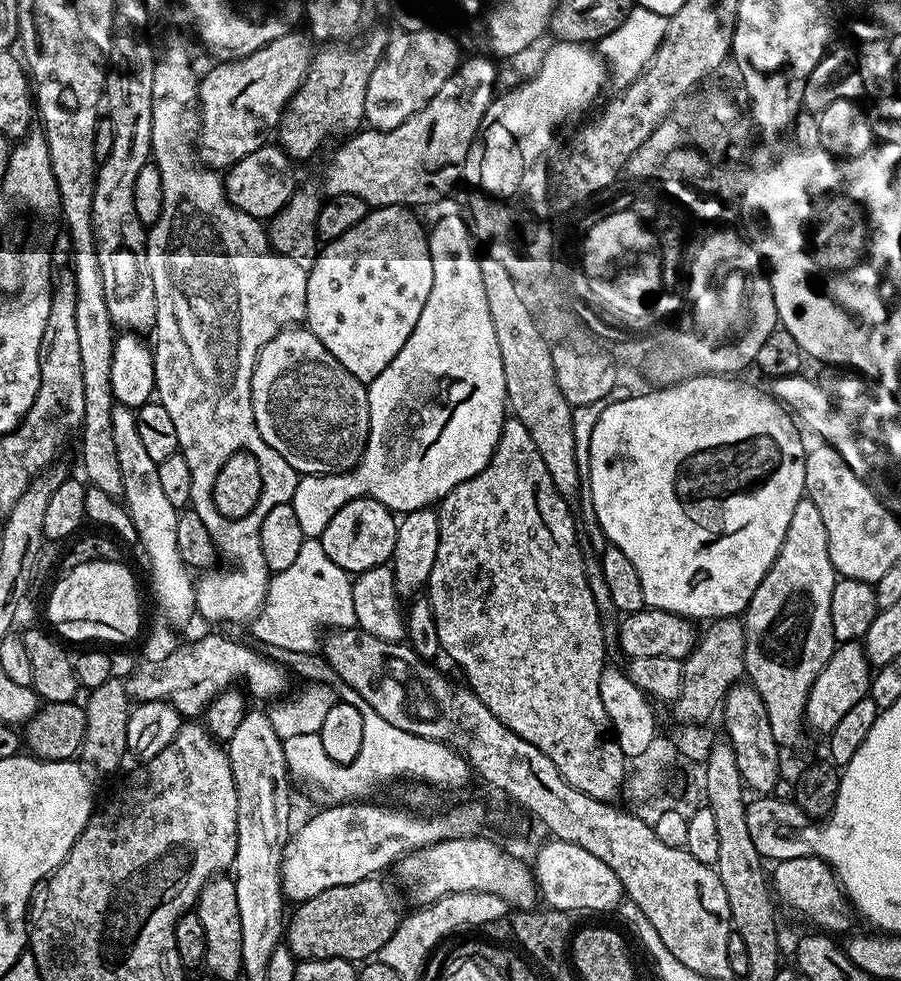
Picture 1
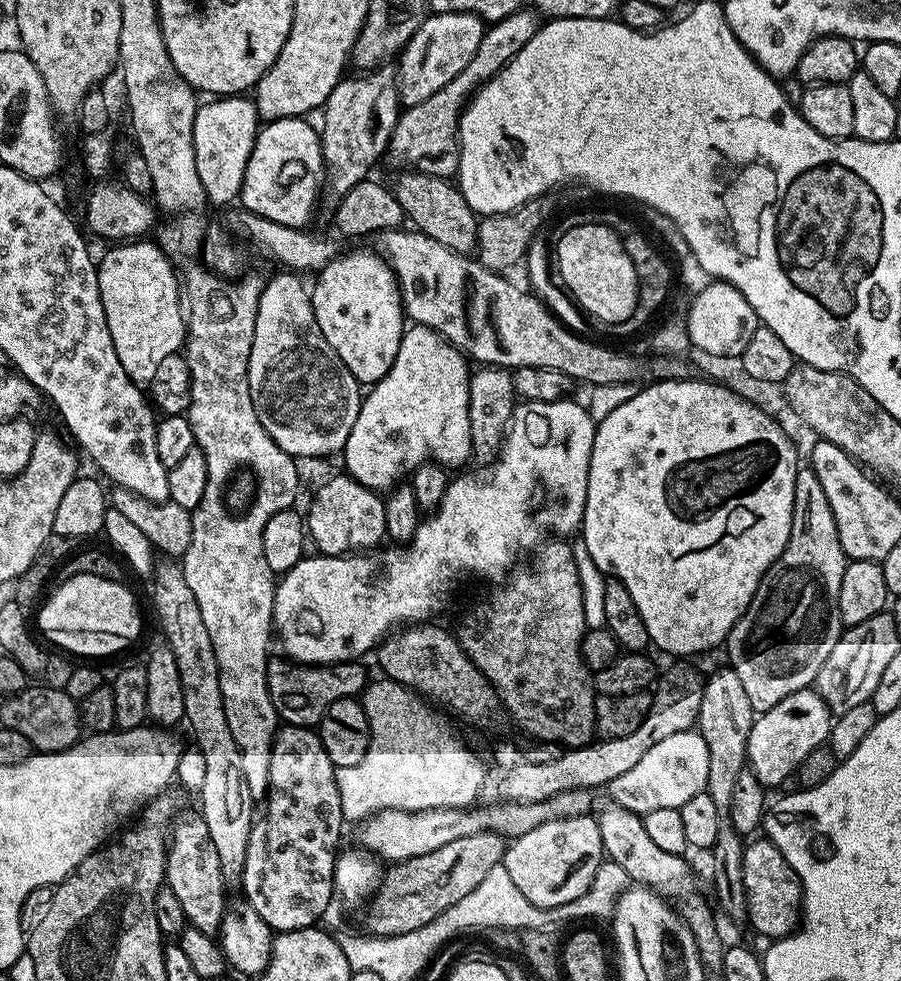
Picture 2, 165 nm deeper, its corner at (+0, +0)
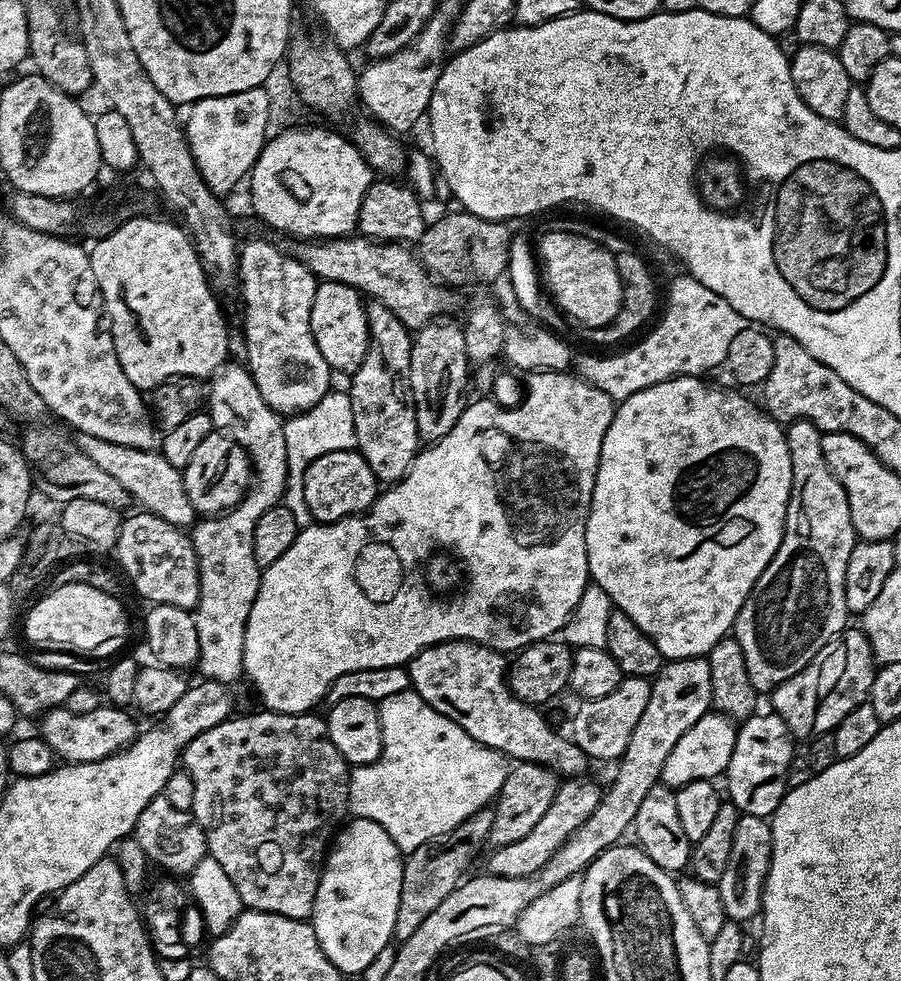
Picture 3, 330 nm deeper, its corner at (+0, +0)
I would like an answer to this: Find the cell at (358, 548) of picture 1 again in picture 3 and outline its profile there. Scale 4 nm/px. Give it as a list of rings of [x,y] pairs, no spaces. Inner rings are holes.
[[[334,450],[314,458],[306,470],[304,479],[306,506],[310,506],[313,521],[321,524],[333,524],[347,516],[358,516],[368,511],[378,495],[378,481],[370,462],[362,458],[358,450]]]

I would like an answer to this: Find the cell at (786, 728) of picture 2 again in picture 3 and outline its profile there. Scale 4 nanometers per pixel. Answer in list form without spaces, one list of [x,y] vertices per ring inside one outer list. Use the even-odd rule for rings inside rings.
[[[771,710],[765,712],[765,716],[749,716],[737,727],[734,750],[730,754],[726,773],[726,796],[745,816],[771,818],[789,789],[788,767],[794,755],[794,737],[780,716]]]

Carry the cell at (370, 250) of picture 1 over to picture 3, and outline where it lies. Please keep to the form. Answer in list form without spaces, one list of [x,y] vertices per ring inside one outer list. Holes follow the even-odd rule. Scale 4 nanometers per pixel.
[[[329,280],[317,283],[314,306],[310,306],[310,330],[333,373],[351,374],[362,366],[362,358],[366,358],[368,349],[368,309],[355,288]]]

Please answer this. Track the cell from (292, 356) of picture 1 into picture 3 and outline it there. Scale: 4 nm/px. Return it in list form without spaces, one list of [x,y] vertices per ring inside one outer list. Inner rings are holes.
[[[252,240],[248,245],[241,247],[238,252],[238,288],[244,291],[244,352],[248,355],[246,367],[248,373],[254,378],[262,398],[281,414],[295,414],[305,412],[310,406],[314,406],[333,387],[332,379],[334,373],[332,367],[322,358],[322,350],[318,350],[318,342],[314,342],[314,334],[310,330],[310,306],[314,306],[314,294],[316,293],[317,279],[312,275],[312,271],[302,262],[298,262],[287,251],[275,248],[268,240]]]

